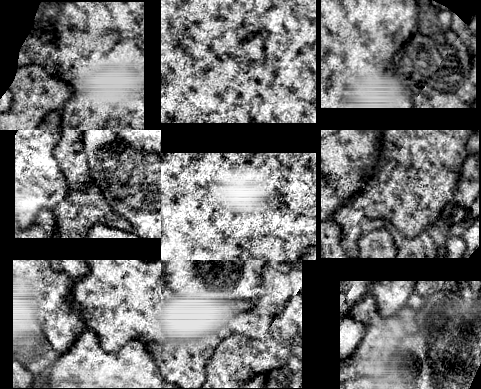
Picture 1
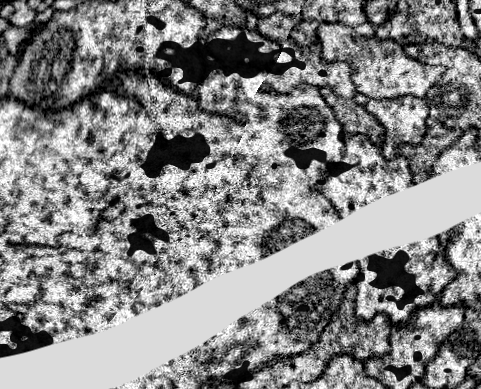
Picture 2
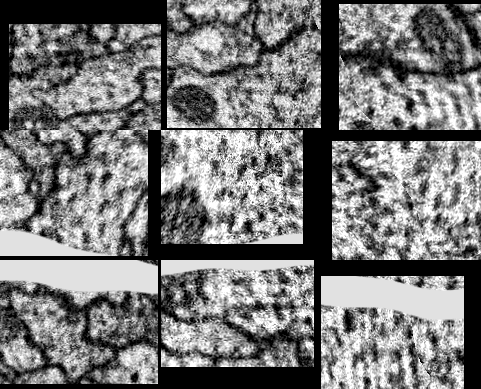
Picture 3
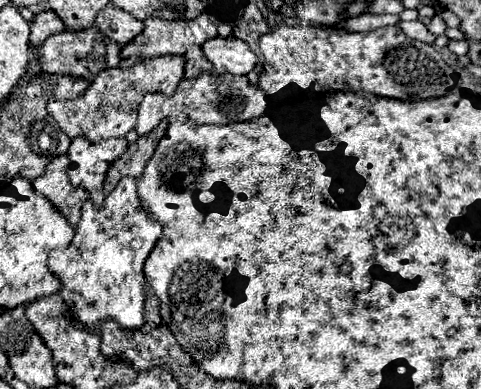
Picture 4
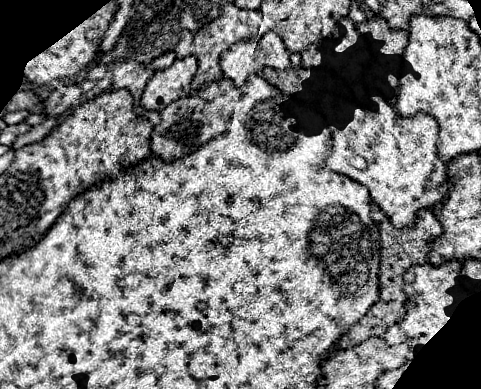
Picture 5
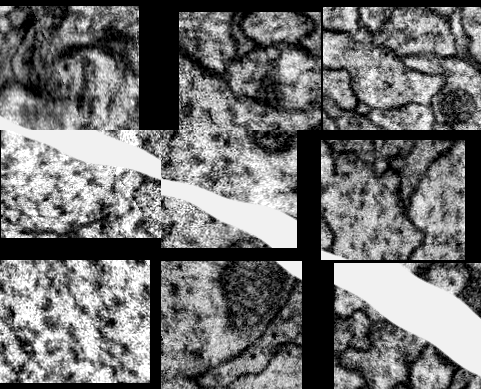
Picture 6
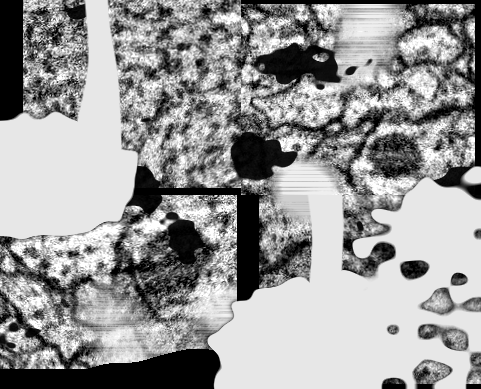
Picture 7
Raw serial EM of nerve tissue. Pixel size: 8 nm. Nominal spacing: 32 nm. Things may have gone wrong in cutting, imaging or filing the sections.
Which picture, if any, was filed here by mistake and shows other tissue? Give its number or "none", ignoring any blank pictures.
none

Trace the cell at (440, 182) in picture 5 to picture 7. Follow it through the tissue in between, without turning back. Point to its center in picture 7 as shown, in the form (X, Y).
(61, 242)

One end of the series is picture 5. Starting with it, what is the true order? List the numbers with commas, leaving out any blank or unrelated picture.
5, 4, 1, 6, 2, 3, 7

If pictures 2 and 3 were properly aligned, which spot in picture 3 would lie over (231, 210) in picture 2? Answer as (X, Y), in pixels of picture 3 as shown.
(237, 187)

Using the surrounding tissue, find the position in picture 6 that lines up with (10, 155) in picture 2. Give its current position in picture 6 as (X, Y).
(23, 154)

